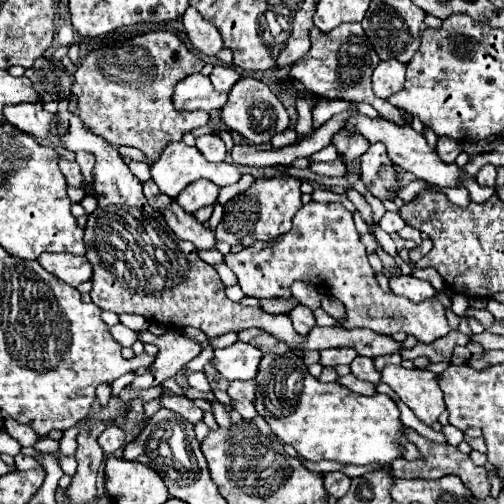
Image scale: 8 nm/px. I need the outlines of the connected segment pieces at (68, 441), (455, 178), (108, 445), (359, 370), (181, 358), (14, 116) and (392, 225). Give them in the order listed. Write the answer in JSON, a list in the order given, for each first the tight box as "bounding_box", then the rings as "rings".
[{"bounding_box":[60,424,80,456],"rings":[[[76,424],[74,428],[70,428],[70,430],[66,430],[64,432],[64,437],[60,440],[60,452],[66,456],[74,456],[77,448],[77,436],[78,436],[78,426],[80,424]]]},{"bounding_box":[346,114,496,204],"rings":[[[354,114],[348,122],[346,122],[346,128],[356,128],[362,136],[368,138],[368,142],[382,142],[386,148],[388,148],[388,156],[392,160],[392,164],[404,168],[406,172],[412,172],[416,178],[420,180],[426,180],[428,184],[434,184],[434,186],[440,186],[440,188],[464,188],[468,190],[470,194],[470,200],[476,202],[476,204],[484,204],[490,196],[496,194],[496,188],[488,188],[488,186],[480,186],[476,182],[476,178],[472,178],[466,170],[462,170],[460,166],[456,164],[444,164],[440,160],[440,156],[436,154],[436,150],[426,142],[426,138],[412,130],[412,126],[408,128],[396,128],[396,124],[392,122],[386,122],[384,118],[376,118],[376,120],[370,120],[368,116],[362,116],[362,114]]]},{"bounding_box":[98,426,124,454],"rings":[[[110,426],[110,428],[106,428],[102,432],[102,436],[98,438],[98,442],[100,442],[100,446],[102,446],[102,450],[106,454],[114,454],[118,448],[124,446],[124,432],[118,426]]]},{"bounding_box":[352,356,380,384],"rings":[[[358,356],[352,364],[352,374],[360,380],[366,380],[366,382],[372,382],[372,384],[378,384],[380,382],[380,372],[376,370],[374,366],[374,360],[372,358],[364,358],[364,356]]]},{"bounding_box":[128,331,202,388],"rings":[[[149,331],[138,332],[140,341],[156,344],[158,356],[152,370],[138,376],[128,388],[150,388],[156,384],[162,384],[168,378],[174,378],[192,358],[196,358],[202,352],[202,346],[196,340],[186,338],[178,332],[166,332],[164,336],[154,336]]]},{"bounding_box":[4,102,62,146],"rings":[[[32,102],[10,104],[10,106],[4,108],[4,118],[10,124],[14,124],[16,128],[20,128],[20,130],[36,136],[36,138],[46,138],[46,140],[62,146],[60,138],[50,132],[50,124],[56,116],[46,112],[42,108],[42,104],[38,104],[38,102],[34,102],[34,104]]]},{"bounding_box":[380,212,406,234],"rings":[[[386,212],[386,214],[382,216],[382,220],[380,220],[380,228],[386,230],[388,234],[398,232],[398,230],[404,228],[404,226],[406,226],[406,224],[404,224],[404,220],[400,218],[398,212]]]}]

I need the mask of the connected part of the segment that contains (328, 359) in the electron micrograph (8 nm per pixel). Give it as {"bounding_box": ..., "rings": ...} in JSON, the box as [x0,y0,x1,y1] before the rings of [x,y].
{"bounding_box":[322,348,358,366],"rings":[[[328,348],[322,350],[322,366],[338,366],[338,364],[350,364],[358,354],[354,348]]]}

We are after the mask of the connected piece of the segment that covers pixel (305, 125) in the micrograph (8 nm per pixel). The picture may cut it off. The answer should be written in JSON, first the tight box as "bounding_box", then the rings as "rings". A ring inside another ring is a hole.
{"bounding_box":[294,98,312,138],"rings":[[[304,98],[296,100],[296,109],[298,112],[298,124],[294,126],[298,134],[304,134],[304,138],[308,138],[312,134],[312,109]]]}

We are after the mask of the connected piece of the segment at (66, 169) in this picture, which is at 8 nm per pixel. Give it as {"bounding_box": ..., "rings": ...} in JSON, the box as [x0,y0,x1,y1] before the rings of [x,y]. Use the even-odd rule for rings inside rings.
{"bounding_box":[60,158,80,188],"rings":[[[60,158],[60,170],[62,174],[66,176],[66,182],[70,186],[76,186],[80,188],[80,168],[74,160],[66,160],[66,158]]]}

